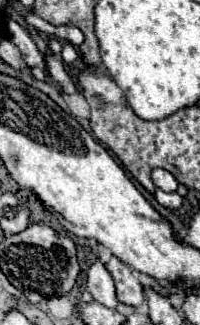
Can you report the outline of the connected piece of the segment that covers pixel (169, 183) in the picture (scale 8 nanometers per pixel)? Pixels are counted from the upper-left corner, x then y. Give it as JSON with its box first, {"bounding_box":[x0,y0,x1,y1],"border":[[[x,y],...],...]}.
{"bounding_box":[152,169,178,191],"border":[[[154,169],[154,171],[152,171],[152,181],[154,181],[154,185],[156,185],[158,189],[162,189],[162,191],[176,191],[176,187],[178,187],[176,179],[174,179],[172,173],[166,171],[166,169]]]}

